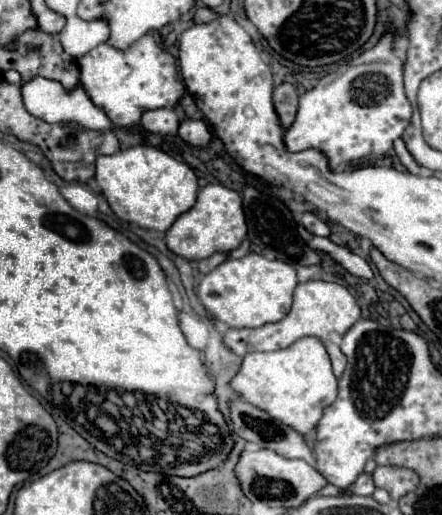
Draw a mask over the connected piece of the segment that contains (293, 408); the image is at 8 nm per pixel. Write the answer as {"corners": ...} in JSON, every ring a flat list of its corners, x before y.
{"corners":[[301,337,287,349,245,355,241,371,231,381,231,389,249,403,269,411,273,419,281,419,281,423,289,423,289,427,305,435,319,423,323,409,337,399,337,377,331,371,331,359,323,341]]}

